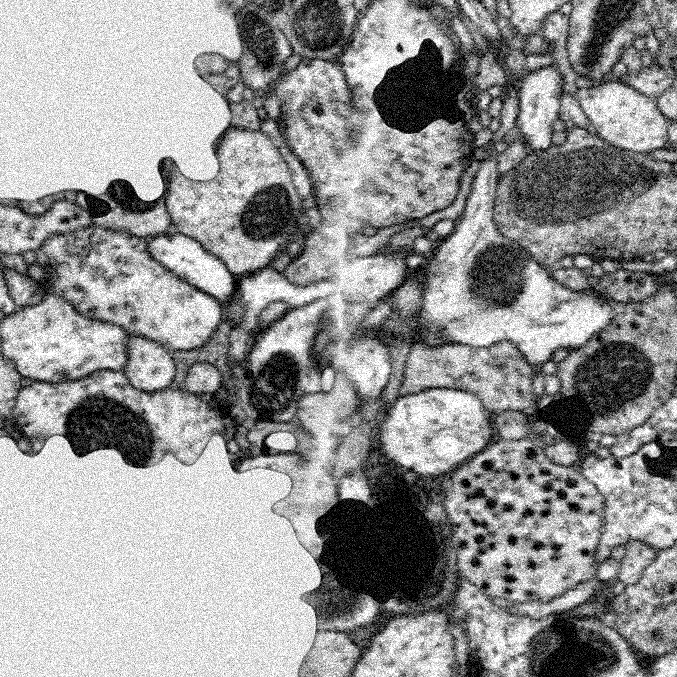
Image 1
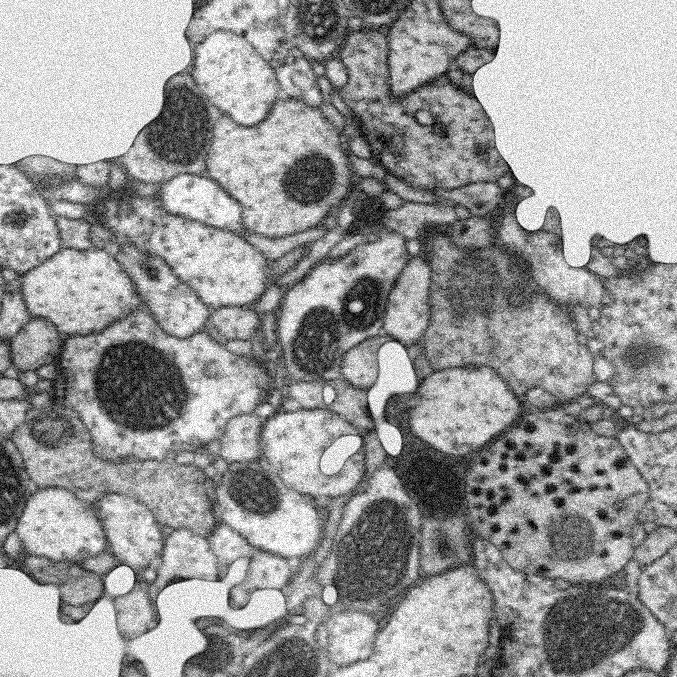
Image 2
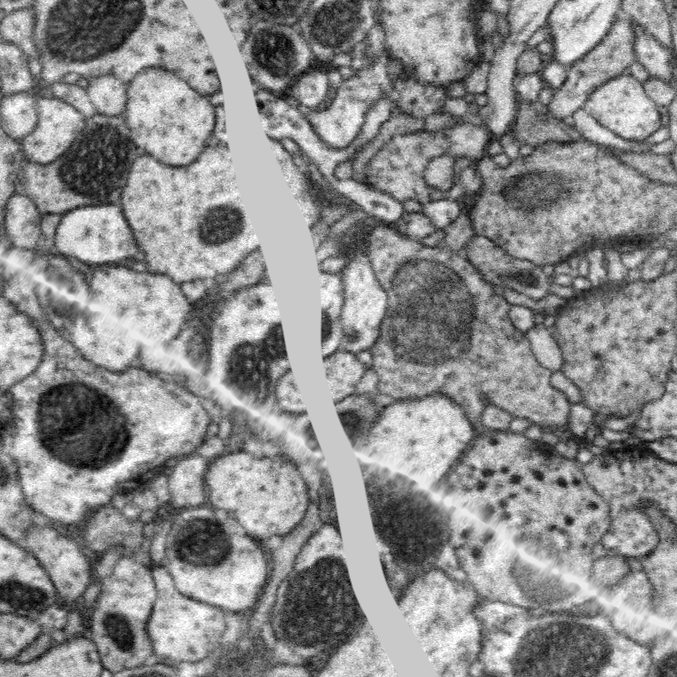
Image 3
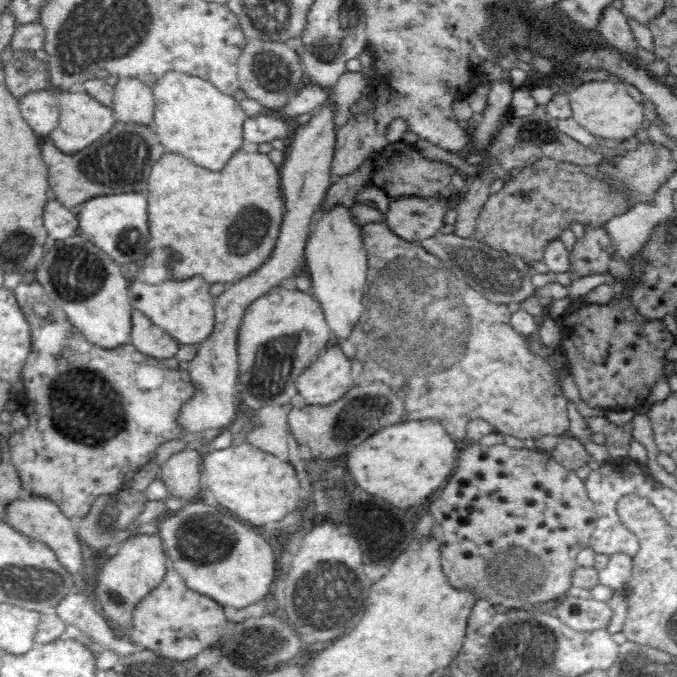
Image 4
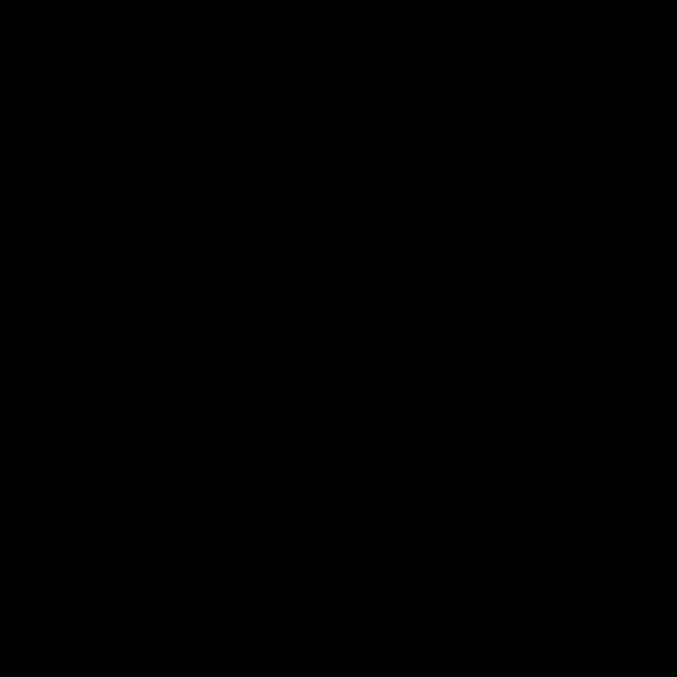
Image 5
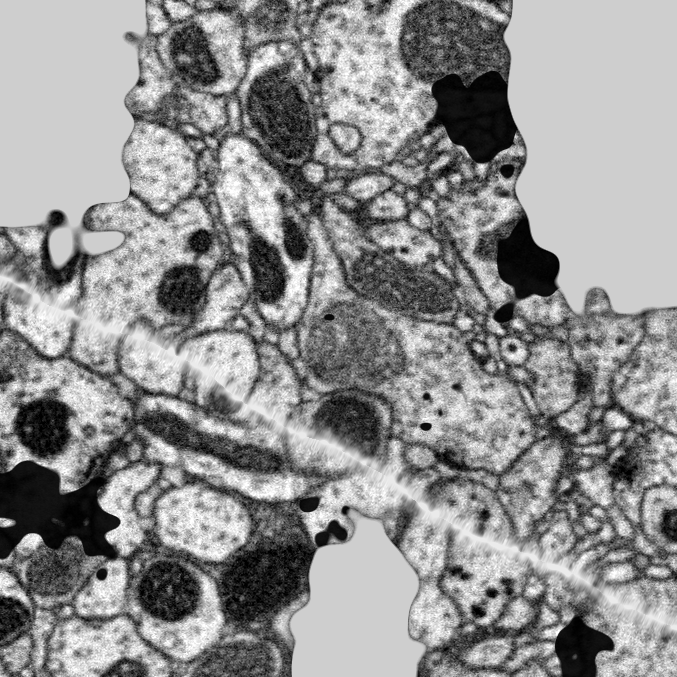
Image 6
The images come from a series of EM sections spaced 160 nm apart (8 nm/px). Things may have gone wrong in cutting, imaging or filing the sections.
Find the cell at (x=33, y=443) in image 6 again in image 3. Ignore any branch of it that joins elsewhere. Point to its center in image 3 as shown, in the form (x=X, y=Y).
(x=82, y=433)

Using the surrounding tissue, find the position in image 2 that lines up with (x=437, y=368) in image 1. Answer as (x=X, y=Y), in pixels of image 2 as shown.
(x=475, y=346)

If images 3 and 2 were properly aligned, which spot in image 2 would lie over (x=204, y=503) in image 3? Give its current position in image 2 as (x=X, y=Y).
(x=253, y=459)

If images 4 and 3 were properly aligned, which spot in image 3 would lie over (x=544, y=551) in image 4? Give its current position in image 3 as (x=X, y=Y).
(x=554, y=540)

